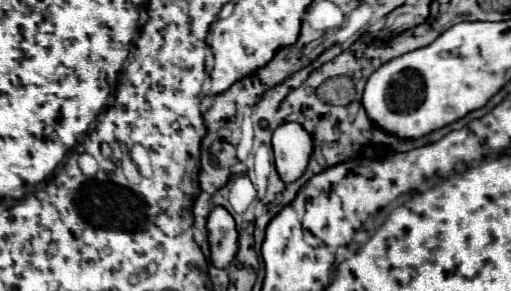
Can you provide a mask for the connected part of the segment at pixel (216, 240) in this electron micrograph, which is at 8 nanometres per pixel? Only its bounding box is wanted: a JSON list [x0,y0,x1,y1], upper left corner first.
[207,206,237,268]

